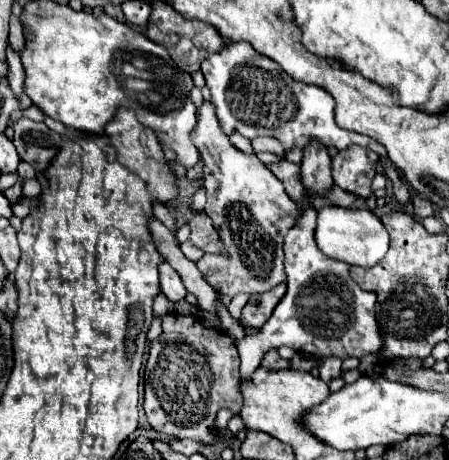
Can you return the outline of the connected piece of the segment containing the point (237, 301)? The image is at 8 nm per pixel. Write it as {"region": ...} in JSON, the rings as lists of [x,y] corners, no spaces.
{"region":[[[240,293],[233,297],[230,305],[228,306],[228,310],[233,318],[237,320],[240,318],[242,308],[248,302],[248,299],[250,299],[250,296],[251,295],[248,295],[246,293]]]}

